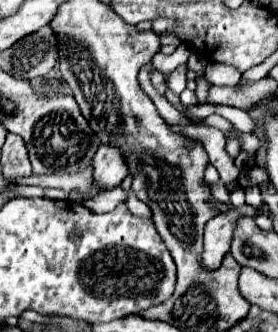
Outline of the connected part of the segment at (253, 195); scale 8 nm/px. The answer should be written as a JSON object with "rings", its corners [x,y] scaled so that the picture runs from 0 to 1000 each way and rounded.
{"rings":[[[892,563],[885,575],[885,611],[899,623],[921,623],[921,648],[942,642],[942,593],[935,593],[935,569],[928,563]]]}

